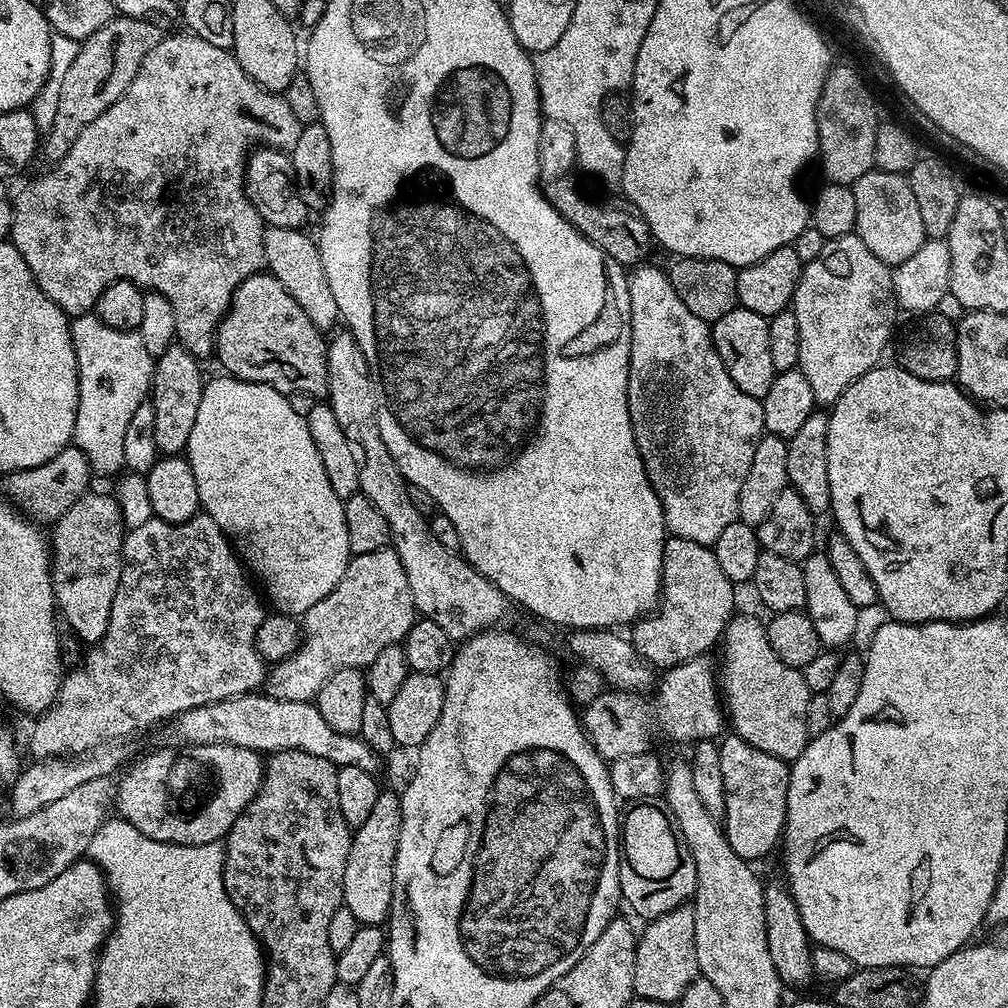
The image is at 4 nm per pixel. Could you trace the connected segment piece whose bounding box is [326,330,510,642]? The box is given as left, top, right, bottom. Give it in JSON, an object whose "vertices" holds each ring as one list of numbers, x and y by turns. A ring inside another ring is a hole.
{"vertices":[[336,330,327,341,328,346,328,394,326,402,342,426,342,434,352,444,360,462,358,482,360,492,386,518,390,526,391,547,395,548,402,566,406,570,406,582,410,582,410,594,414,594,414,606,423,619,438,622,442,630,454,642,463,642,479,632,492,630,510,609,508,597,498,590,482,575,476,567,459,551,442,546,438,538,432,536,429,517,423,516,411,505,408,481,398,470,386,442,382,442,382,430,378,430,378,402,376,401,376,382,362,354,362,346,347,330]]}

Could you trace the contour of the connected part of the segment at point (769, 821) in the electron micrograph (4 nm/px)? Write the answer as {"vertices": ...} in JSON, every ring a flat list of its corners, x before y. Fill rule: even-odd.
{"vertices":[[728,734,719,741,722,758,722,786,726,786,726,806,722,827,734,854,757,862,781,843,788,805,789,761,774,758,750,746,742,737],[725,739,725,740,724,740]]}

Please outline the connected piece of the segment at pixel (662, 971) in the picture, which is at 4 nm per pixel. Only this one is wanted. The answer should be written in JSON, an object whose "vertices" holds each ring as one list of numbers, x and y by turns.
{"vertices":[[691,903,662,914,643,925,636,941,633,993,639,999,675,1005,680,996,700,975,698,950,694,946,694,907]]}

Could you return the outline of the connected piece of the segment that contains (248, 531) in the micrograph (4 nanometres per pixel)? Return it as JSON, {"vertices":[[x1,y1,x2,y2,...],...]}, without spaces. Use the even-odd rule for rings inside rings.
{"vertices":[[220,374,217,380,210,381,209,379,203,385,198,414,186,449,186,459,194,470,194,482,198,482,201,509,207,516,214,518,214,522,218,522,225,536,232,541,236,554,246,565,247,571,253,577,256,575,264,583,263,595,267,599,268,596,272,599,272,604,276,607,273,609,277,613,297,618,303,617,304,613,310,610,310,606,322,602,322,598,326,598,326,594,330,594,330,590,338,586,342,574,346,574,346,566,352,556,346,534,344,501,338,498,338,494,334,494,334,489,330,486,330,478,326,478,326,466,322,466,322,458,318,458,318,446,314,446,314,438,310,438,310,426,307,419,292,409,285,393,274,390,269,384,239,380,237,376,227,374]]}

